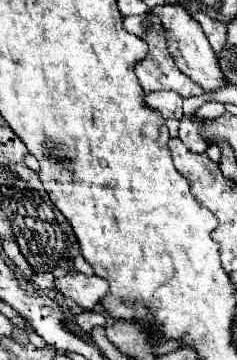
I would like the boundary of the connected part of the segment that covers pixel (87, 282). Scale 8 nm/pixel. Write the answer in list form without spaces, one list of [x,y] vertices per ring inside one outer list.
[[[77,273],[75,277],[61,277],[55,281],[55,289],[73,299],[83,311],[91,311],[109,293],[109,283],[103,277],[87,277]]]

